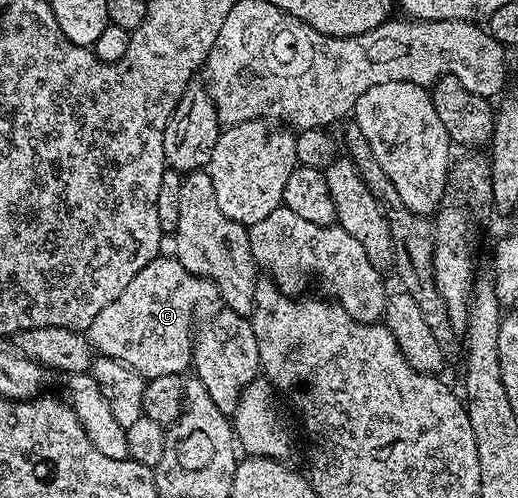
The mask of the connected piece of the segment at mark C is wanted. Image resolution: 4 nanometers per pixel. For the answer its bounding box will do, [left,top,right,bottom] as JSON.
[87,255,211,380]

